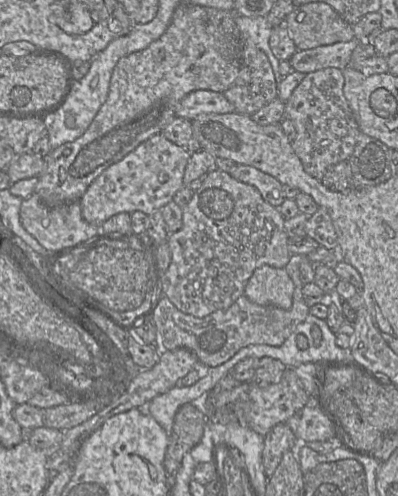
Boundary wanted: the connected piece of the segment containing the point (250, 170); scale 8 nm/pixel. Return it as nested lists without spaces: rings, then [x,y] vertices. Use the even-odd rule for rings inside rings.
[[[239,164],[229,174],[234,179],[257,188],[263,199],[276,208],[286,199],[283,184],[253,166]]]

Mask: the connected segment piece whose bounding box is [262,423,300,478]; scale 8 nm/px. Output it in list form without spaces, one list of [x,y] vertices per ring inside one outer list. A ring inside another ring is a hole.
[[[286,423],[275,425],[264,436],[262,461],[265,475],[271,477],[278,467],[283,454],[288,450],[296,450],[299,441]]]

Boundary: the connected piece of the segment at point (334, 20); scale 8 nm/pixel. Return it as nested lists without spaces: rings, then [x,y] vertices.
[[[325,2],[295,6],[286,16],[285,26],[297,50],[348,42],[355,38],[352,25]]]

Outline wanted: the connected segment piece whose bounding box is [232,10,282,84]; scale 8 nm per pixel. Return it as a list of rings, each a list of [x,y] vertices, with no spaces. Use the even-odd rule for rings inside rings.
[[[232,10],[234,21],[240,31],[241,39],[251,41],[258,49],[262,50],[269,59],[277,84],[281,81],[279,72],[280,61],[273,55],[269,39],[271,36],[272,26],[269,24],[266,16],[264,17],[245,17],[236,14]]]

